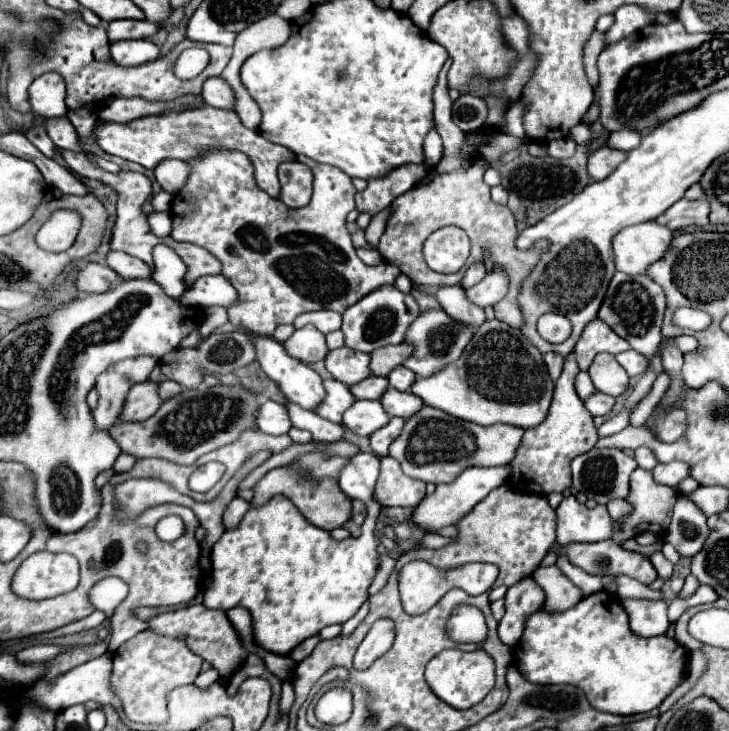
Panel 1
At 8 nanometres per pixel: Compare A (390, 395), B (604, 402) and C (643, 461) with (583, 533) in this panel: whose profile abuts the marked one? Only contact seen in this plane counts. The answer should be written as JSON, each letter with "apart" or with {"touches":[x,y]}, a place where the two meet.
{"A":"apart","B":"apart","C":"apart"}

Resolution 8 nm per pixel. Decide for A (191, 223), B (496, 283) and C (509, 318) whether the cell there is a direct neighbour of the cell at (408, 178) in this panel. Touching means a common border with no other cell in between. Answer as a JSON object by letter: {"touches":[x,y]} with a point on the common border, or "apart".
{"A":{"touches":[355,199]},"B":"apart","C":{"touches":[409,189]}}

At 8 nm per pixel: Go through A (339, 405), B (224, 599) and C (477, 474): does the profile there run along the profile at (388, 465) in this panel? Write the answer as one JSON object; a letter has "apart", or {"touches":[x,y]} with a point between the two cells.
{"A":"apart","B":{"touches":[376,484]},"C":{"touches":[420,501]}}

